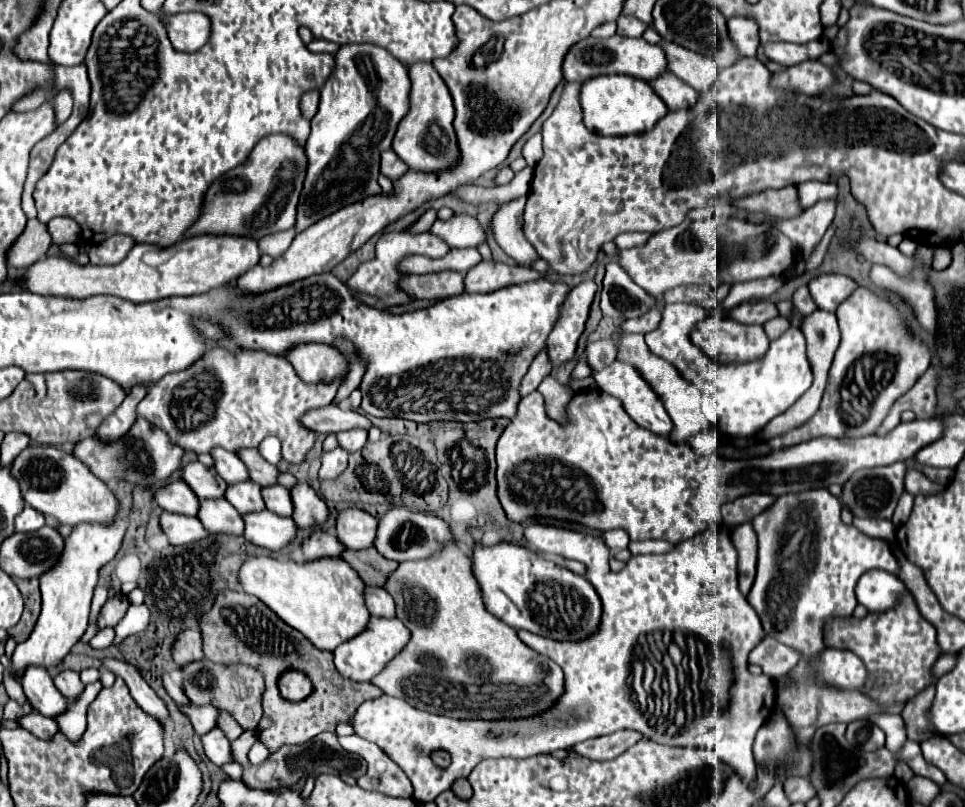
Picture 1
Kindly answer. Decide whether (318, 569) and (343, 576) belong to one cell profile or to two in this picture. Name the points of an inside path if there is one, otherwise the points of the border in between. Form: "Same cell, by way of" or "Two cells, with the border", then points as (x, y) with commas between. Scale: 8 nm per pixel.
Same cell, by way of (342, 574)

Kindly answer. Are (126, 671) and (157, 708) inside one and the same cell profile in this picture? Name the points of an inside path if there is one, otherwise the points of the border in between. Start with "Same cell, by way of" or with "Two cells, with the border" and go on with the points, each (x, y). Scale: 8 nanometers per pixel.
Same cell, by way of (136, 692)

